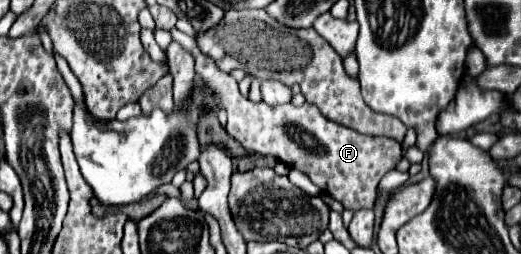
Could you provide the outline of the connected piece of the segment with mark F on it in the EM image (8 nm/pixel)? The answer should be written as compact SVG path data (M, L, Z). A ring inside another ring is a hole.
M173 28L171 34L175 42L183 44L183 48L189 48L189 52L193 52L195 74L209 88L215 90L217 98L227 110L229 136L235 138L247 152L273 156L285 162L289 168L301 170L311 178L315 186L319 186L323 192L327 192L329 196L333 196L353 212L361 208L373 208L381 178L389 170L393 170L401 160L401 144L397 144L395 140L381 140L379 136L377 138L361 136L351 128L327 120L317 106L307 102L299 108L293 104L283 104L283 106L267 106L265 102L255 104L241 96L237 82L231 74L217 70L213 60L201 54L201 50L195 44L195 38L183 34L177 28Z

